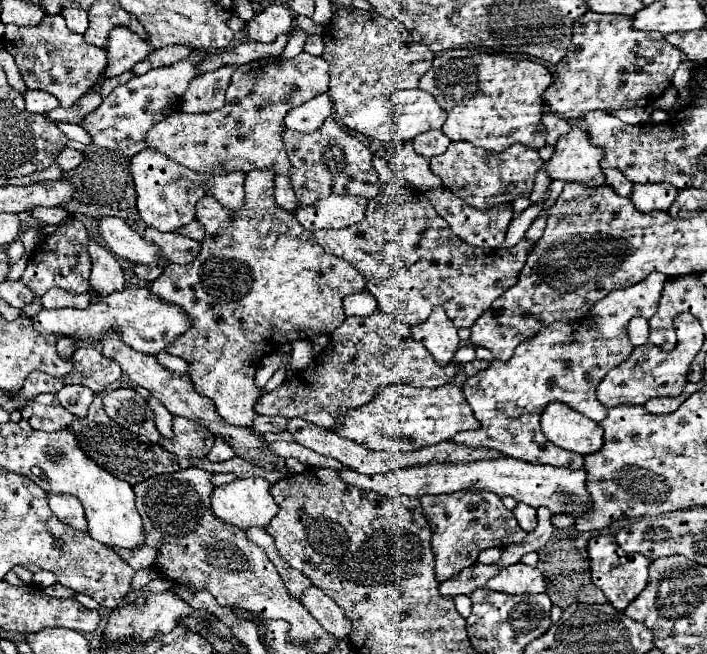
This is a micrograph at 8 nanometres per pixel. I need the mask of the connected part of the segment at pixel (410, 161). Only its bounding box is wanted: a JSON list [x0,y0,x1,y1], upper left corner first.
[387,142,443,192]

